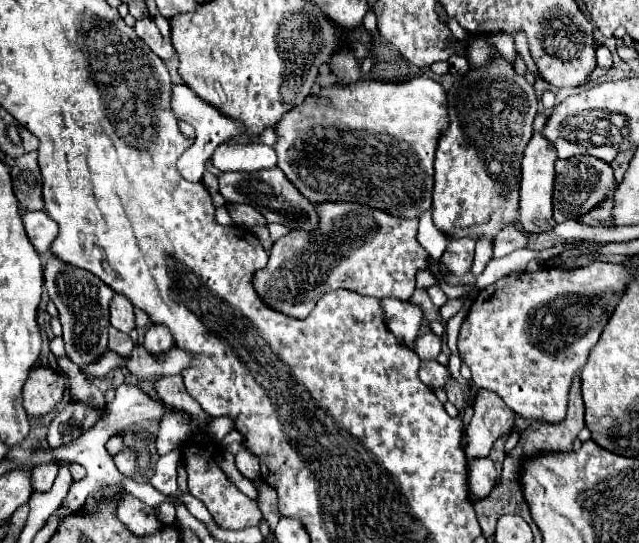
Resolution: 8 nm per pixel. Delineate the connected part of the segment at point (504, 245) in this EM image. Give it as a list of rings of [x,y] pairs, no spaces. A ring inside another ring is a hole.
[[[505,225],[493,239],[495,243],[495,251],[493,251],[493,257],[503,257],[503,255],[509,255],[511,251],[515,249],[521,249],[527,245],[527,237],[525,237],[525,231],[513,227],[513,225]]]

